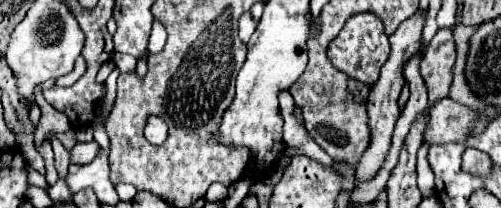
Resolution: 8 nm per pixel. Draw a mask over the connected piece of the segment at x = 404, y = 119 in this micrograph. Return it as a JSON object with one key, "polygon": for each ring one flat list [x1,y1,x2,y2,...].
{"polygon":[[412,56,408,60,408,64,404,66,404,78,410,86,410,100,406,104,406,108,402,110,400,120,396,122,396,130,392,134,392,144,396,144,396,148,402,148,402,142,414,122,414,118,428,106,428,96,426,96,426,86,422,82,422,76,418,74,418,64,420,64,422,56]]}

